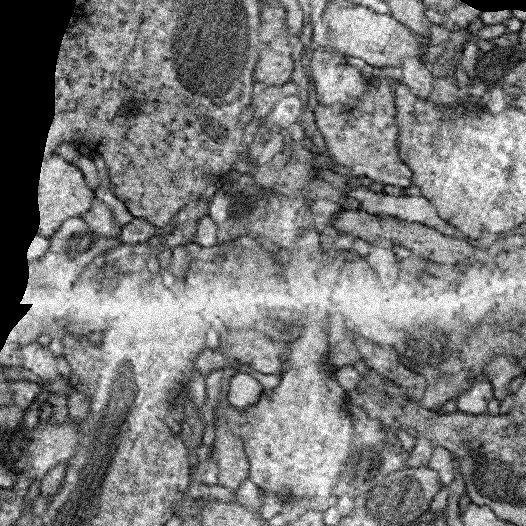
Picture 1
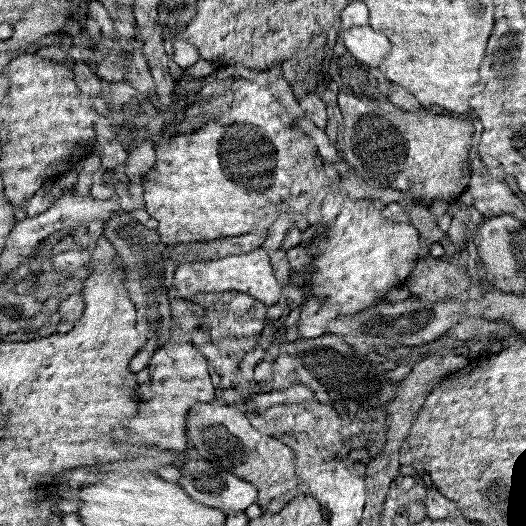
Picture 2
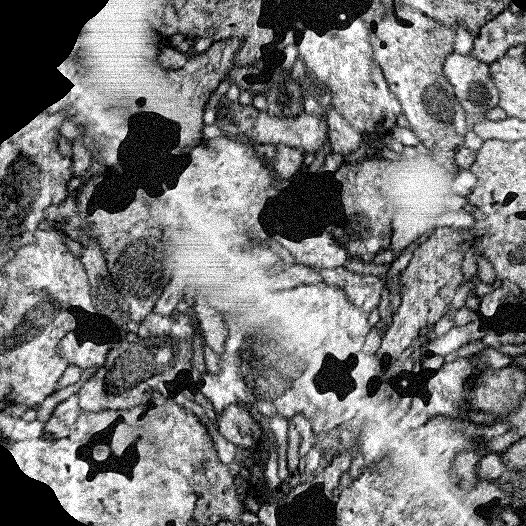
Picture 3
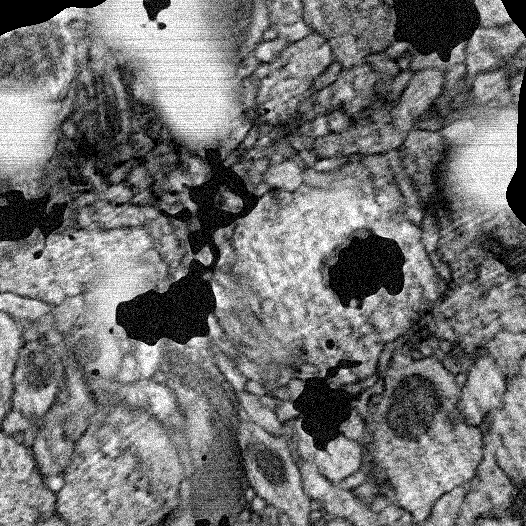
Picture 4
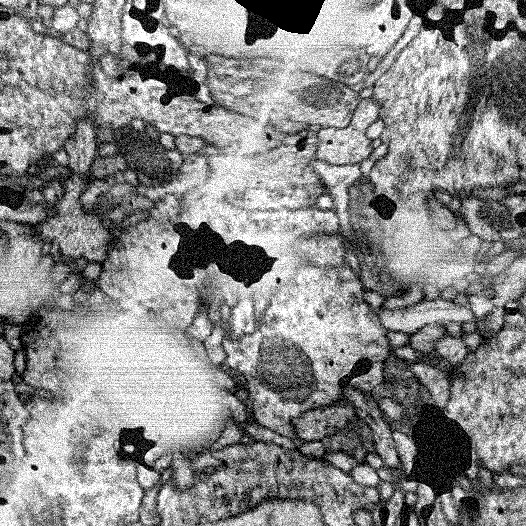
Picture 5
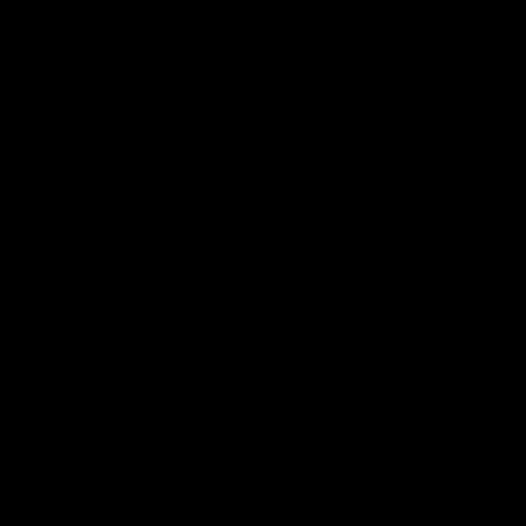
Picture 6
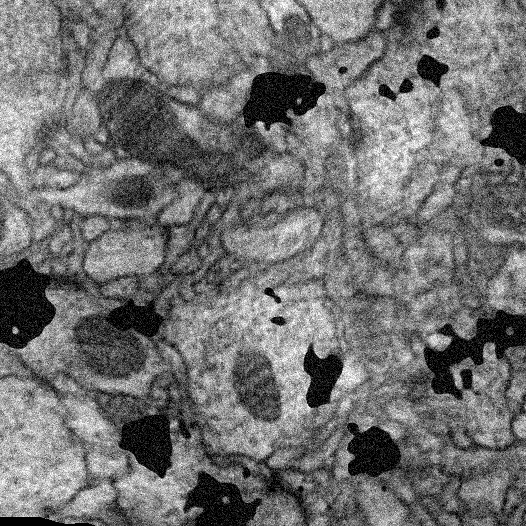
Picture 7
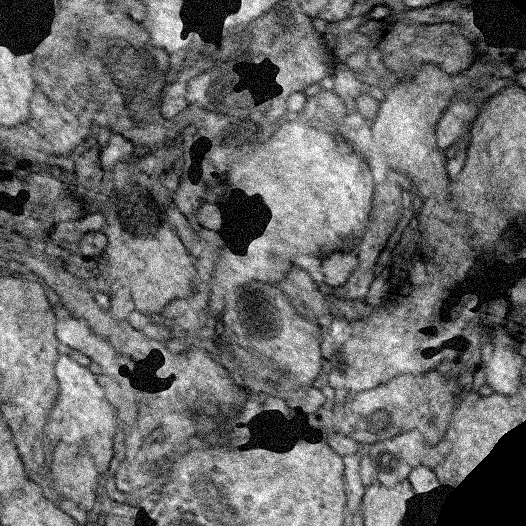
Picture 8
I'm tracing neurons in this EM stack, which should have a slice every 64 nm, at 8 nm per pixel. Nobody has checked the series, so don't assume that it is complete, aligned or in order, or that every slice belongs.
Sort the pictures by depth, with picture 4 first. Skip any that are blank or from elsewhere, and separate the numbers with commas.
4, 7, 2, 5, 3, 8, 1

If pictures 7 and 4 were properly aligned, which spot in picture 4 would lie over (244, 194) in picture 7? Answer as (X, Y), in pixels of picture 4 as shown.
(222, 359)

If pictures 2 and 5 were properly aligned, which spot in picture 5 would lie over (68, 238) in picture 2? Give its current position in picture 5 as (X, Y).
(459, 288)

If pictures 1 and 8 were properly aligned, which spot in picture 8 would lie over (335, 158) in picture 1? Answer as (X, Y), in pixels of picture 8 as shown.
(113, 413)

